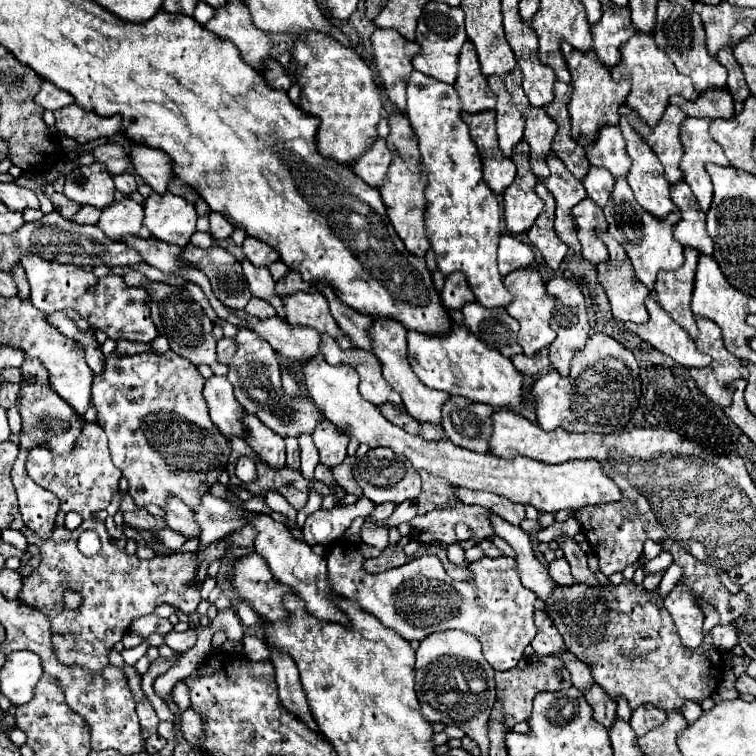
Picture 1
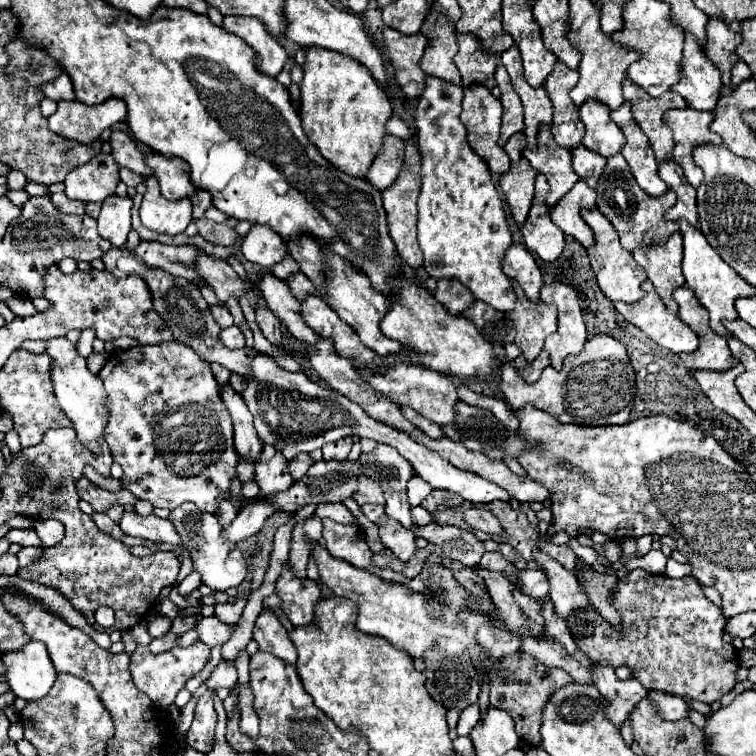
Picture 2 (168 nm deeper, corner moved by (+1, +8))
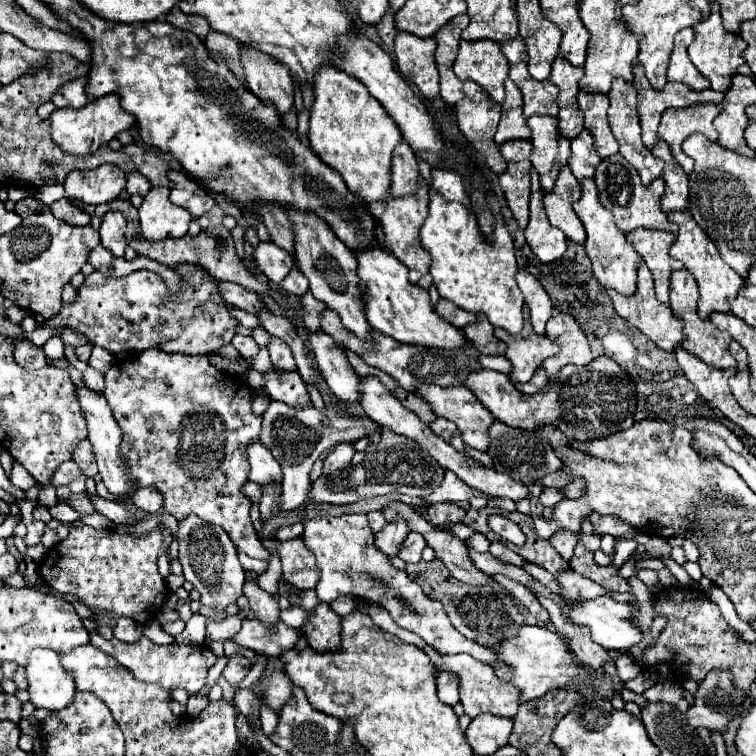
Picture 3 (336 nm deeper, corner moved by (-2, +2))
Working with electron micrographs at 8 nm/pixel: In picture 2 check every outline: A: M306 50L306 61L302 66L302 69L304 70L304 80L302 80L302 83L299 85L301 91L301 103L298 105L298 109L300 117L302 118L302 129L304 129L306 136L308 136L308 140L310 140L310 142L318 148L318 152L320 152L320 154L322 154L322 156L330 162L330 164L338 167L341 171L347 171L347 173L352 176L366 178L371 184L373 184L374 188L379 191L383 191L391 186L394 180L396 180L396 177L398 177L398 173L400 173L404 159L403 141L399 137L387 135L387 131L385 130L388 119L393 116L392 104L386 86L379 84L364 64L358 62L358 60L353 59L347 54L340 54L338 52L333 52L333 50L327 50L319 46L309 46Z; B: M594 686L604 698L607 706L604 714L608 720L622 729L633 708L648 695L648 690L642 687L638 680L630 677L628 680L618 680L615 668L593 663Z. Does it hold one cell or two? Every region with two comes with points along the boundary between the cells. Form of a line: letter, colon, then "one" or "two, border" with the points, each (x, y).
A: two, border (386, 135), (382, 138), (381, 146), (373, 157), (365, 177)
B: one

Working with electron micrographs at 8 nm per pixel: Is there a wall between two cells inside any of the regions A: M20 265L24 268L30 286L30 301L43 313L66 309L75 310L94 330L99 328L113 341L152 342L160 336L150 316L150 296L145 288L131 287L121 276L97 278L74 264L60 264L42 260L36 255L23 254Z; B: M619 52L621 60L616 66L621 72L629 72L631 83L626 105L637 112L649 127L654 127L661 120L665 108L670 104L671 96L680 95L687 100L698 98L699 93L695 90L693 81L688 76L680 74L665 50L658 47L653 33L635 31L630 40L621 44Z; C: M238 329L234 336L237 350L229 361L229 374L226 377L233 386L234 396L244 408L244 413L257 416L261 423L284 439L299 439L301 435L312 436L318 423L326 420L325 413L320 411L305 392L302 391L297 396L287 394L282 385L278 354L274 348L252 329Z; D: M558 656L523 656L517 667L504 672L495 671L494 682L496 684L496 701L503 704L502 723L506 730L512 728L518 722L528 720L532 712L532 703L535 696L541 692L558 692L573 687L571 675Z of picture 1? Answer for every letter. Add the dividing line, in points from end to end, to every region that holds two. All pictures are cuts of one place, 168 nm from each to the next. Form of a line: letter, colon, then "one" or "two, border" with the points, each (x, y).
A: one
B: one
C: one
D: one

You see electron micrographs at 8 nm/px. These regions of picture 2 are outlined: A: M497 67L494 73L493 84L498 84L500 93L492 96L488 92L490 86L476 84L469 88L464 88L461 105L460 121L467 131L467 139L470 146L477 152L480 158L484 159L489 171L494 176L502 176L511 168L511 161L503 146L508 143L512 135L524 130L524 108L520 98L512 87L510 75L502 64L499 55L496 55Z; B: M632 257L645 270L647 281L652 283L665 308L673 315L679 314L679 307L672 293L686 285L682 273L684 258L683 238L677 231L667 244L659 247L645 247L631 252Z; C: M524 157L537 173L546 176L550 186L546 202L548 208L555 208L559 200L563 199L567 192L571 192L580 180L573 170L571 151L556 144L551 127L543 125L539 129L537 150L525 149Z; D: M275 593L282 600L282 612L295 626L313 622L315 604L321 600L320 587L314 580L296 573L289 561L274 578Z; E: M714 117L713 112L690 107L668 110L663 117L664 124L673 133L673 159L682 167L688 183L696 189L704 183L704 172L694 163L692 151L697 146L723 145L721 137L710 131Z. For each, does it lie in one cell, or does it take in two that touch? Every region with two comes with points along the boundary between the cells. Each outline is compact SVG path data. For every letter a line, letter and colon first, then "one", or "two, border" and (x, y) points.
A: two, border (498, 95), (502, 105), (502, 113), (497, 142), (502, 147)
B: one
C: one
D: one
E: one

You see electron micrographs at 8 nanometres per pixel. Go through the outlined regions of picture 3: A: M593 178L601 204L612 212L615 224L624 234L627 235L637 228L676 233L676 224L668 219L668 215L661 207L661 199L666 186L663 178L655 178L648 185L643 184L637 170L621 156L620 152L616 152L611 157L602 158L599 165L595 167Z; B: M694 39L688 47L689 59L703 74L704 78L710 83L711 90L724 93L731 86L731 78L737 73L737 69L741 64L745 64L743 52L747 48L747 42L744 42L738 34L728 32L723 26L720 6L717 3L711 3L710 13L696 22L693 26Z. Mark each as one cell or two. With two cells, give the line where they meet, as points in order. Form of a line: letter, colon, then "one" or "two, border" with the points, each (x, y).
A: one
B: one

